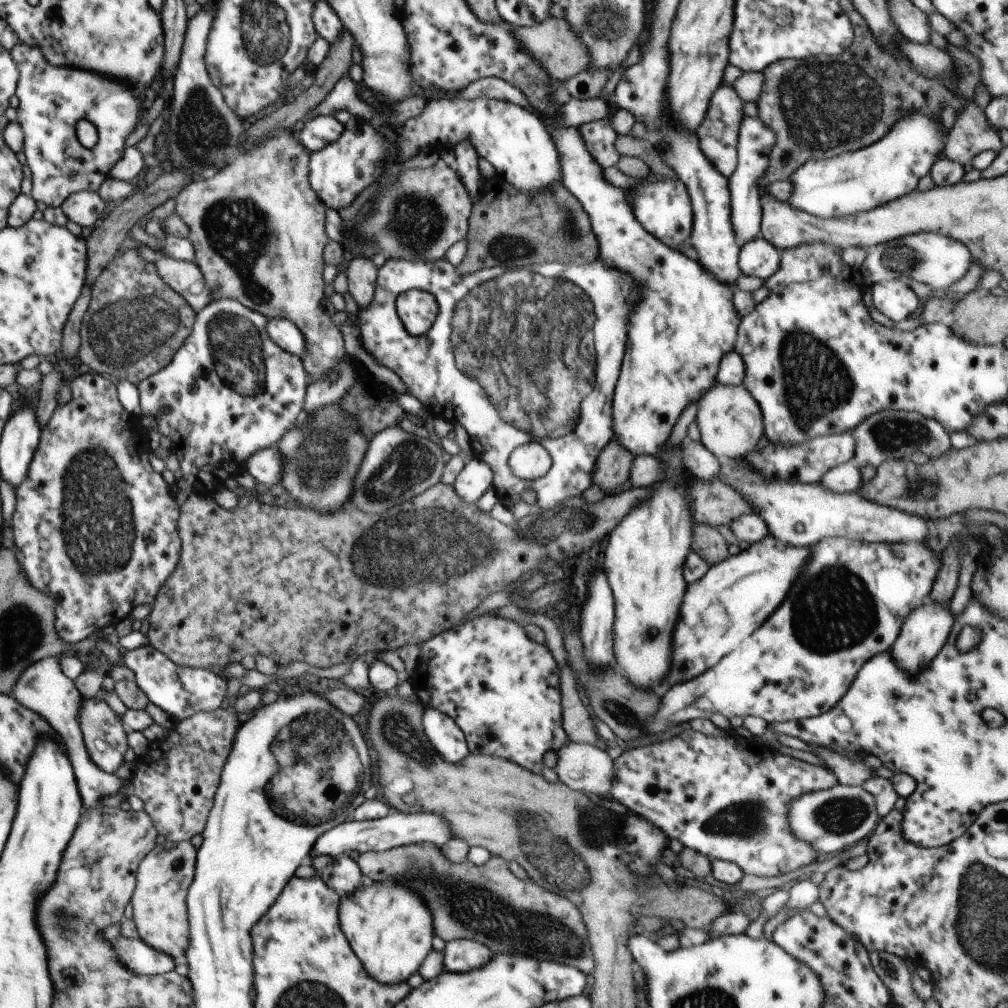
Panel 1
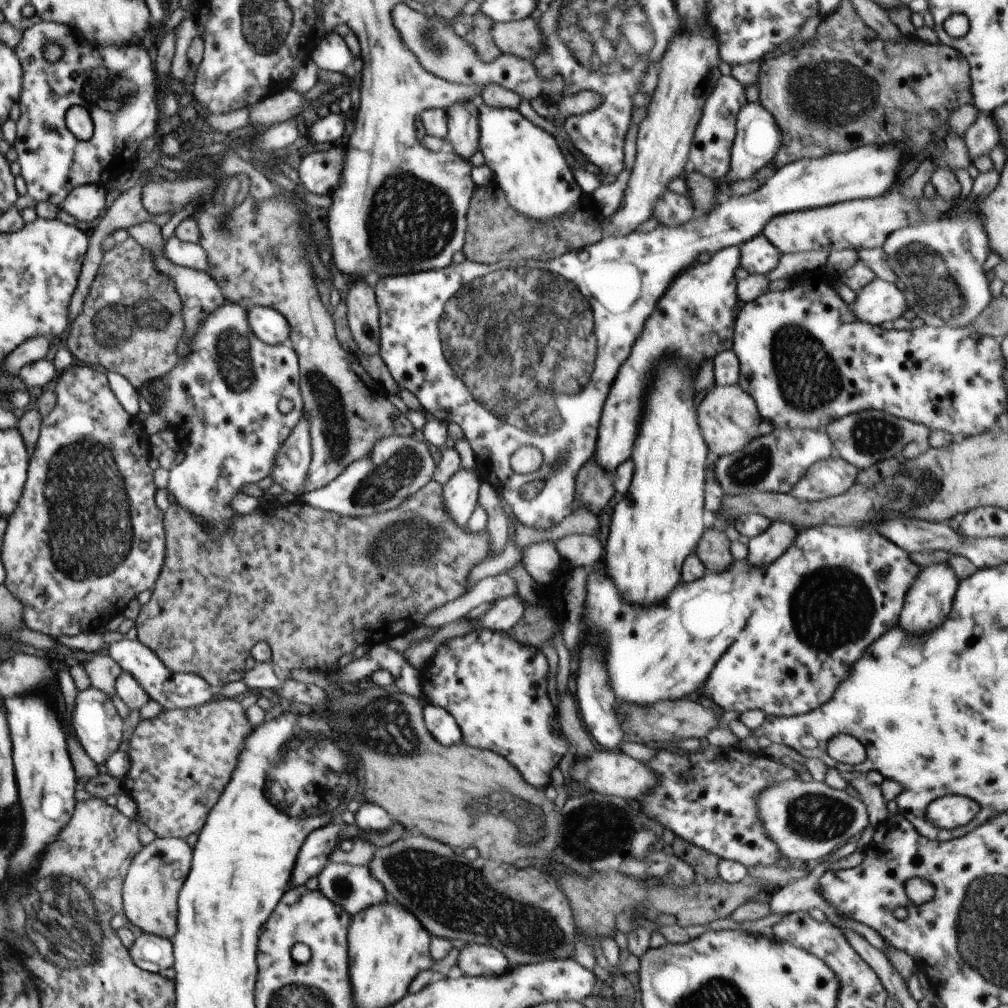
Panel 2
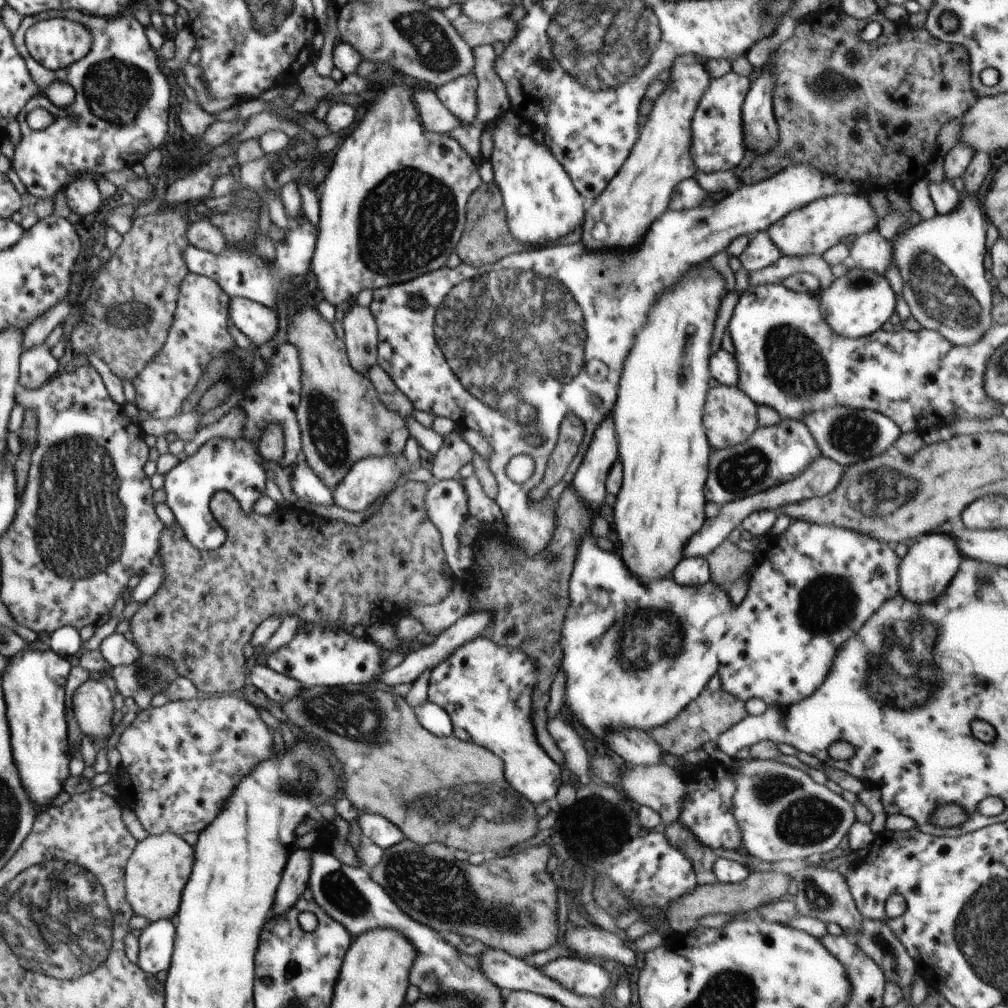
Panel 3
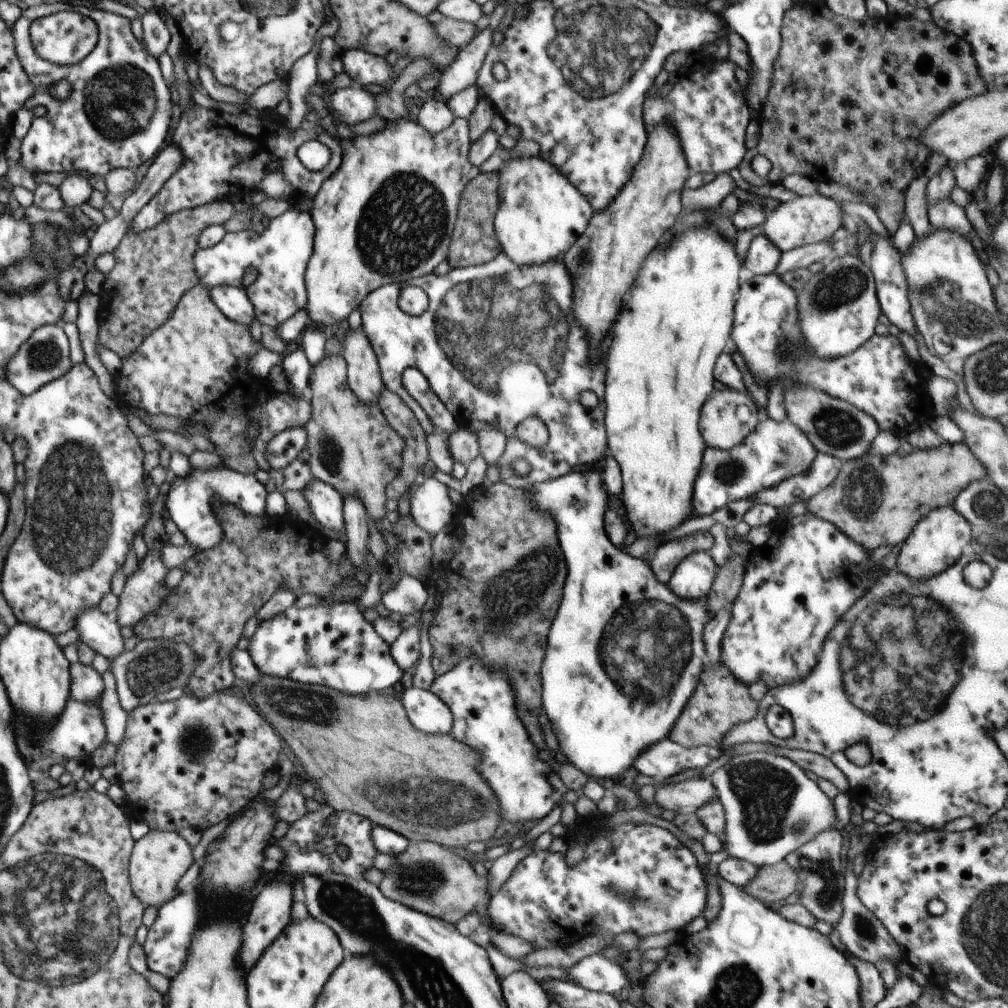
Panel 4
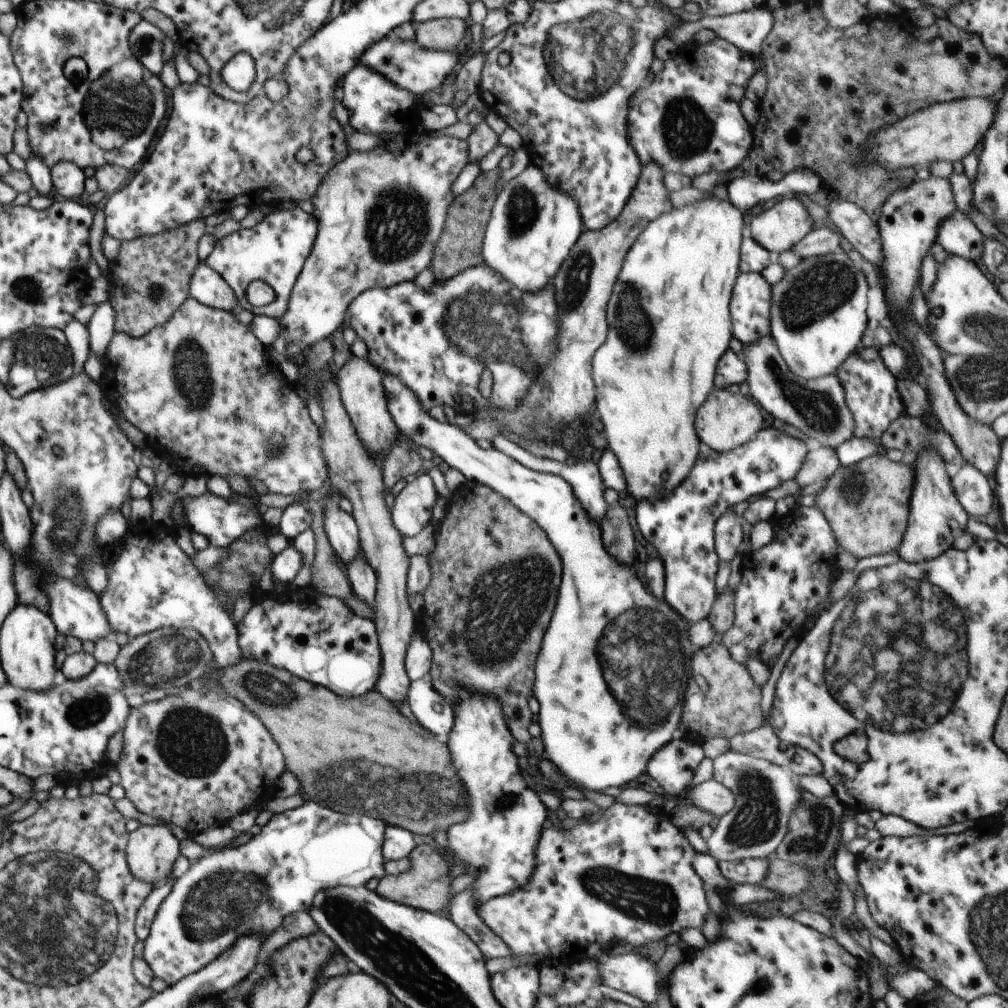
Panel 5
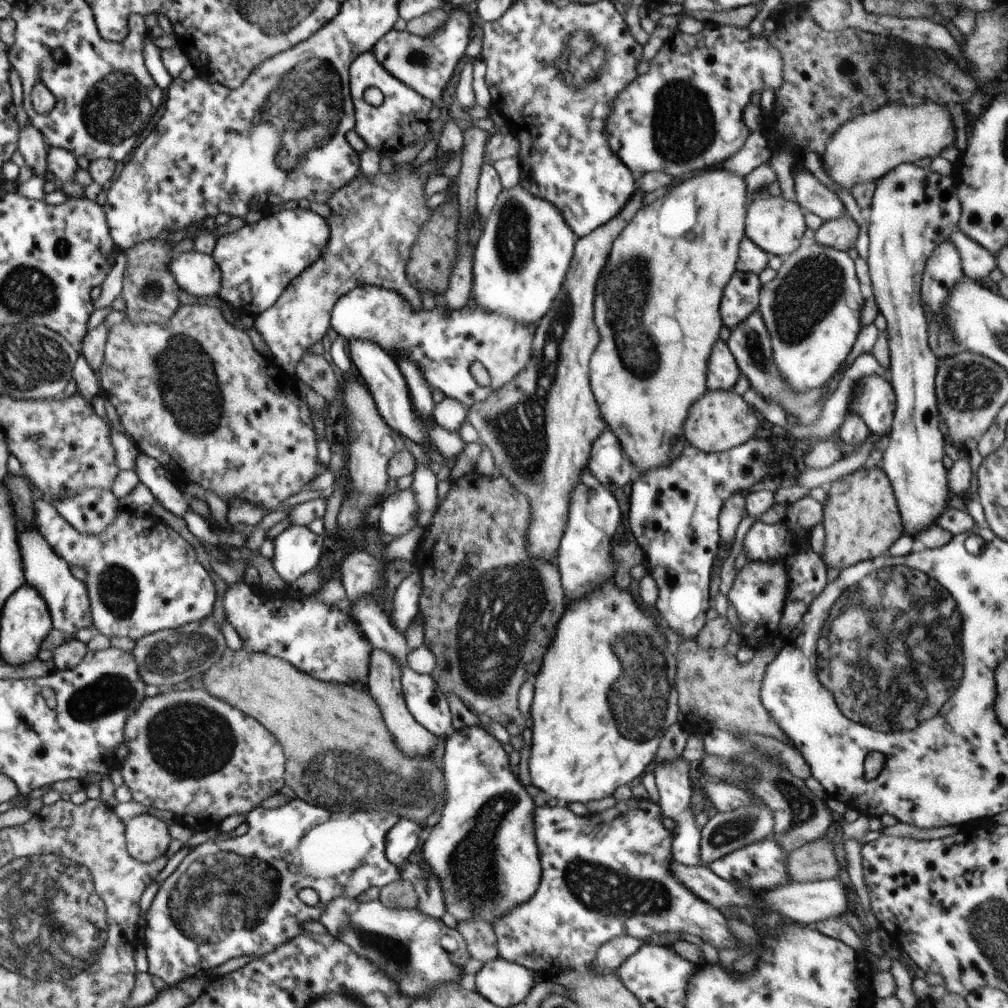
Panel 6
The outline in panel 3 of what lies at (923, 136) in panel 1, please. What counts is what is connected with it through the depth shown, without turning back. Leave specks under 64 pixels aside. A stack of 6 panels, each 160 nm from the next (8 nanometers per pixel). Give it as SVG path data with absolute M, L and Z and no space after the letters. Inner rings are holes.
M791 164L762 182L742 184L710 207L698 206L662 214L651 224L652 228L646 231L646 236L631 249L593 251L587 249L584 243L555 244L508 255L481 267L466 263L455 268L444 265L415 279L377 288L369 305L379 332L377 363L390 375L400 392L410 399L414 409L449 418L459 429L475 430L487 439L492 447L488 466L498 483L495 501L503 512L508 537L527 557L535 557L551 543L559 498L573 481L594 431L606 414L613 410L622 364L660 294L672 288L692 266L698 266L725 250L734 239L742 235L752 238L762 231L766 232L771 224L789 212L818 199L837 194L854 195L856 190L861 190L861 184L833 178L809 164ZM414 294L425 302L423 309L416 310L408 303ZM589 360L604 362L608 366L608 378L600 378L600 374L590 376L588 370L584 370ZM568 412L582 420L582 426L576 428L584 430L579 451L560 482L540 500L531 499L530 491L544 476L546 462L558 440L562 419ZM532 435L539 435L543 443L540 446L530 444L527 438ZM522 453L534 459L535 471L526 482L517 483L508 478L506 467L511 458Z

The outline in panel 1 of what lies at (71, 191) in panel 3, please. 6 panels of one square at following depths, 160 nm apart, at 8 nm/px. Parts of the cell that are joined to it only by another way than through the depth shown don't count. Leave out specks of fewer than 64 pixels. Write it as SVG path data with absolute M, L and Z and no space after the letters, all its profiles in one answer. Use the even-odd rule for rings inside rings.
M79 191L72 194L61 208L67 219L81 227L90 228L104 216L105 201L98 192Z

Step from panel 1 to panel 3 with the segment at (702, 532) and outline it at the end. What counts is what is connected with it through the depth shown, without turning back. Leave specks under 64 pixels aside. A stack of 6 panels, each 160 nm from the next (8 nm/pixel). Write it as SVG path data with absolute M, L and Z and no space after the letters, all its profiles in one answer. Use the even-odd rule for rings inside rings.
M728 538L722 541L710 554L705 556L711 572L711 581L728 591L737 578L750 570L756 562L756 556L738 548Z

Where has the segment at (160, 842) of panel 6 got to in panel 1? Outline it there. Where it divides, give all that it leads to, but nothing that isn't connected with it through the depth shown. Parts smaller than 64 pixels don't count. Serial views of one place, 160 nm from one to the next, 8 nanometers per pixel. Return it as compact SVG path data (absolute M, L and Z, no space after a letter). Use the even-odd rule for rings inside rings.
M166 841L154 846L136 870L136 887L130 903L139 939L172 959L182 956L188 948L186 894L194 880L196 852L190 841Z

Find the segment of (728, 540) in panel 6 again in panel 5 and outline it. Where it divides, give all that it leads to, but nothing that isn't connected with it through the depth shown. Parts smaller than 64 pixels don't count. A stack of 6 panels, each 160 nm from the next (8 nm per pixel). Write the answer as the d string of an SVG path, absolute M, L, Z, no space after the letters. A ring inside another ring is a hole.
M729 509L714 526L715 550L719 560L730 563L744 539L739 517L733 509Z

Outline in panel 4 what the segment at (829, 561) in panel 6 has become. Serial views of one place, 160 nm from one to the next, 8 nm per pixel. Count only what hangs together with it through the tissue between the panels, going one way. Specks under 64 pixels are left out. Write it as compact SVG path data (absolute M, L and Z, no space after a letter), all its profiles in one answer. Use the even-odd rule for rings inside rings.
M944 440L936 448L916 449L905 455L898 452L888 456L866 454L866 460L884 478L883 502L866 520L860 520L844 506L832 485L805 501L805 504L808 513L832 522L846 536L867 548L868 552L876 550L882 544L896 546L904 542L919 520L930 511L940 507L953 507L956 497L971 482L981 481L987 476L985 466L964 441L949 443Z

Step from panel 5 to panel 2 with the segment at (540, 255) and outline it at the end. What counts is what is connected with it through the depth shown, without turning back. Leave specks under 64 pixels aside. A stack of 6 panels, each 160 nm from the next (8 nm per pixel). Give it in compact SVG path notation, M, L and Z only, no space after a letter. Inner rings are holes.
M477 102L479 150L494 174L494 182L505 192L508 202L526 217L543 224L569 211L582 196L572 169L559 143L550 133L523 117L516 109L489 107Z

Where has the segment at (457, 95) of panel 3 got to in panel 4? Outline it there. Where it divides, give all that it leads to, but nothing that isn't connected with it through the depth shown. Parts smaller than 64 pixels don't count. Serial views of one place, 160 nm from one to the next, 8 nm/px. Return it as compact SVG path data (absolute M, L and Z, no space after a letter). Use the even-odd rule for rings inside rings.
M486 27L463 49L459 49L456 60L441 74L438 96L448 102L455 94L477 84L478 73L486 53L492 44L495 28Z

